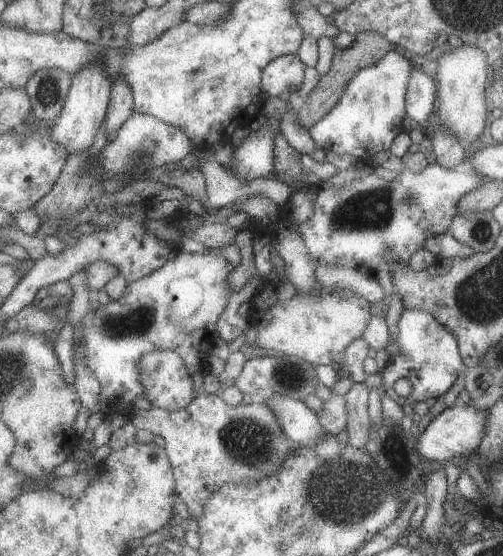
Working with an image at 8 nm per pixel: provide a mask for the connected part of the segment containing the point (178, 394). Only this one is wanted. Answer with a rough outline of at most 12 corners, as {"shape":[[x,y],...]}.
{"shape":[[153,351],[139,361],[147,400],[171,412],[196,397],[178,352]]}

